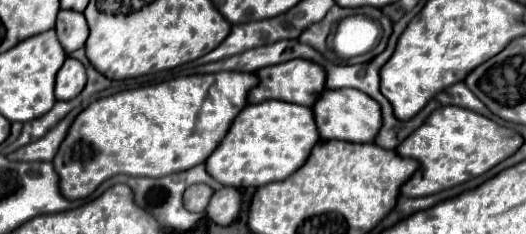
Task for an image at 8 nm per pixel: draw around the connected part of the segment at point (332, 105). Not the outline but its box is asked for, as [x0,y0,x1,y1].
[312,89,382,143]

